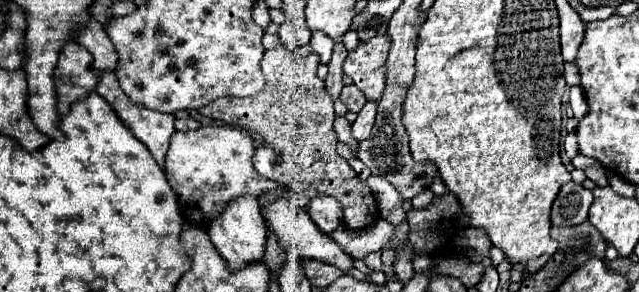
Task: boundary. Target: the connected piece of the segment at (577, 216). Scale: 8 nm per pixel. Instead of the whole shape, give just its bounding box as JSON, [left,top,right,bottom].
[552,181,592,227]

